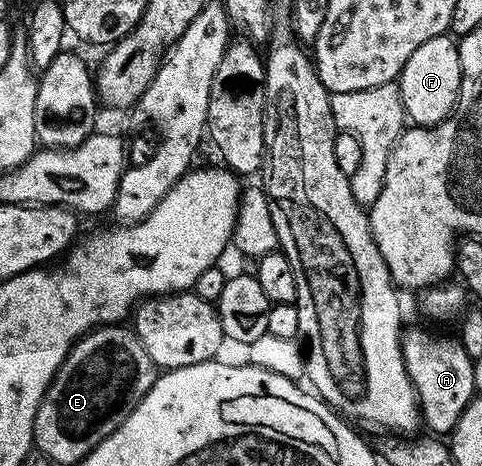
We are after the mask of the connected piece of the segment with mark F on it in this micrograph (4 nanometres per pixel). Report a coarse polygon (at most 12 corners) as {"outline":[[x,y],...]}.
{"outline":[[444,35],[409,55],[397,82],[415,127],[452,116],[462,74]]}

